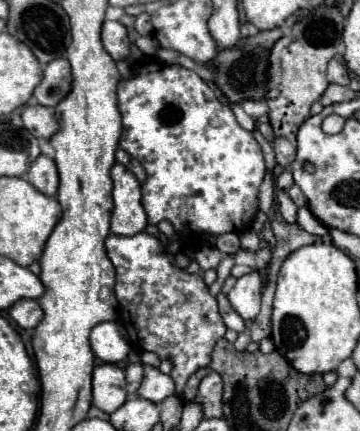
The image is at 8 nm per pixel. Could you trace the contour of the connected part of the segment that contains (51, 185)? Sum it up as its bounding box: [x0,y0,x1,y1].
[26,153,58,196]

